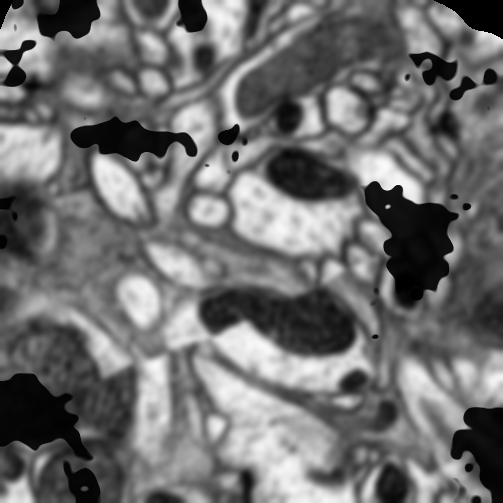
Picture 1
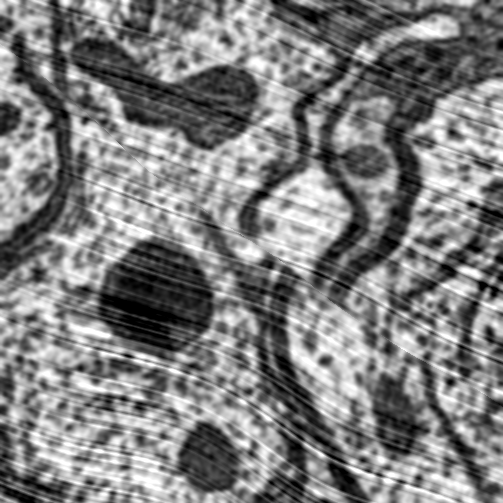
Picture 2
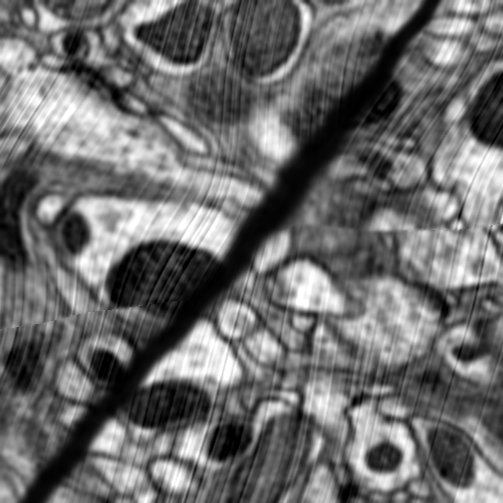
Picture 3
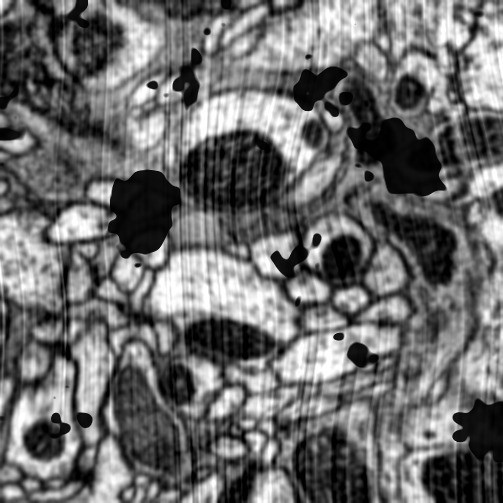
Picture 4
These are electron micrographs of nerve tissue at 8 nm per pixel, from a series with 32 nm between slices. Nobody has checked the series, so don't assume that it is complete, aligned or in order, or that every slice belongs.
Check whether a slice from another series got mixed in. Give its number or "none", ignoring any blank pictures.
2

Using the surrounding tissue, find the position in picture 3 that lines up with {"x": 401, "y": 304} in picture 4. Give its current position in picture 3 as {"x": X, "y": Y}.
{"x": 60, "y": 409}

